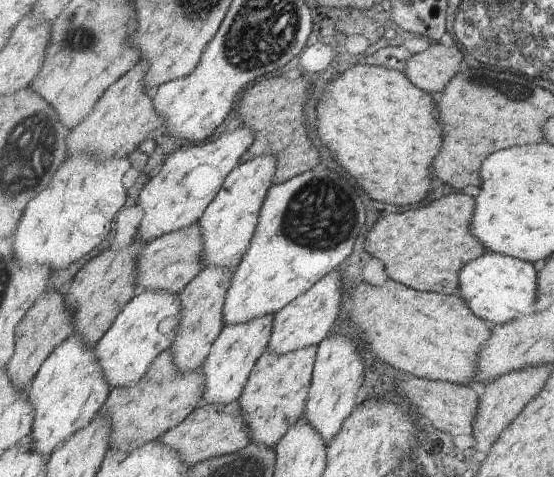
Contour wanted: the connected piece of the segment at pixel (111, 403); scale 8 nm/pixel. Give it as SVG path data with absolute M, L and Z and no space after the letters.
M172 347L163 351L138 383L126 388L113 388L106 403L101 407L101 411L112 419L109 449L114 446L118 450L118 447L128 443L125 452L130 453L144 443L159 440L197 409L202 402L204 389L206 375L202 368L182 371L176 365Z

